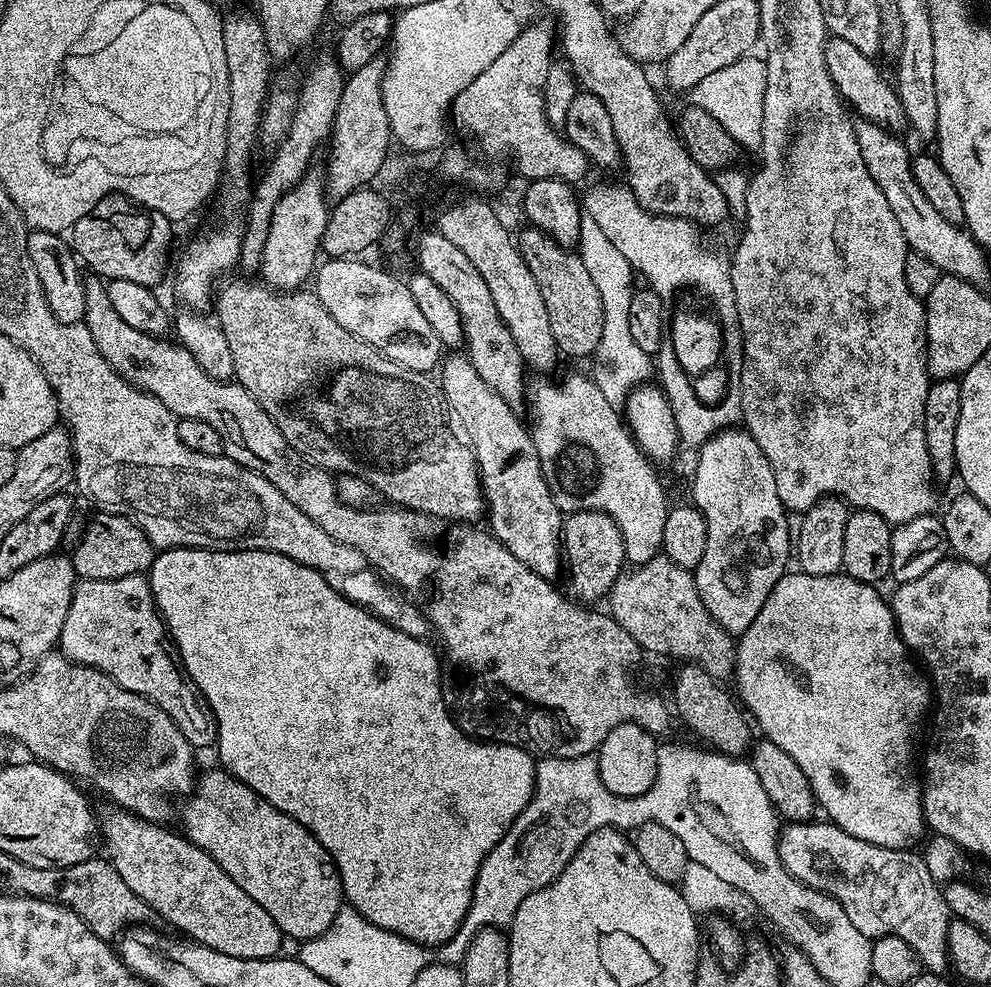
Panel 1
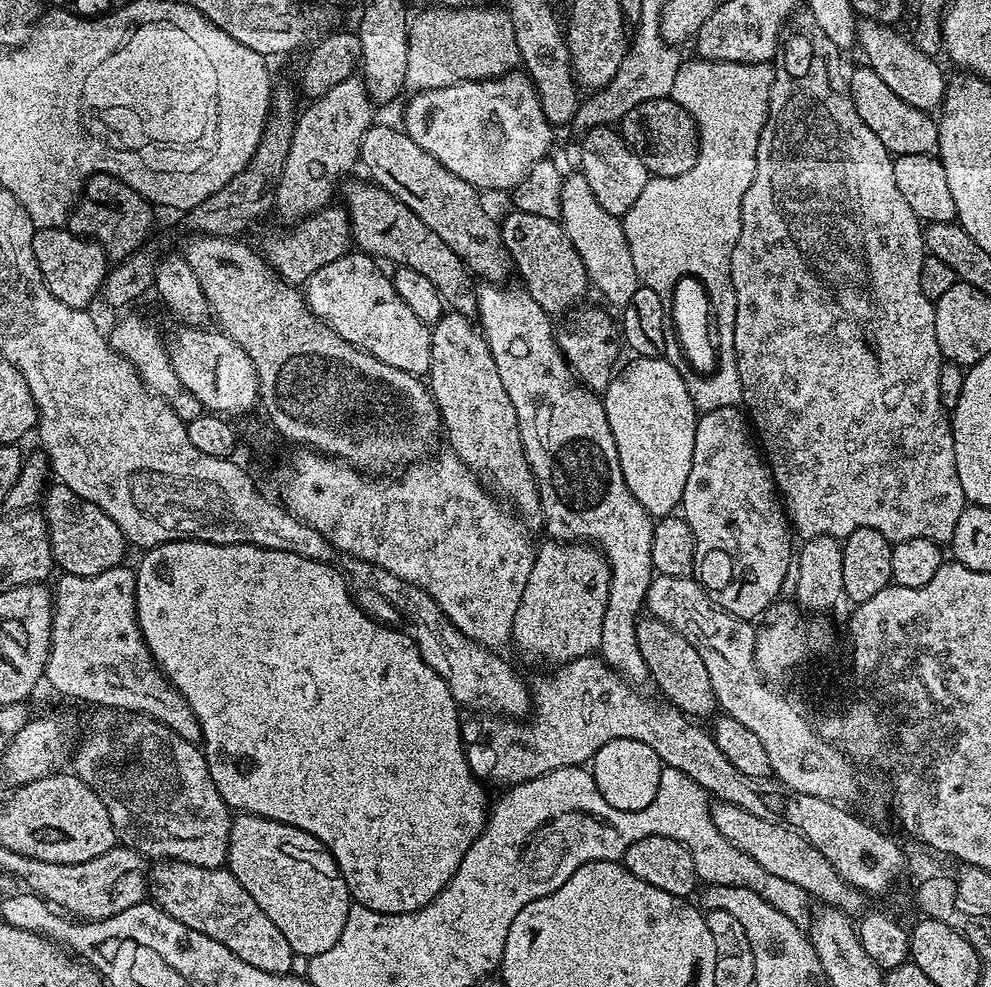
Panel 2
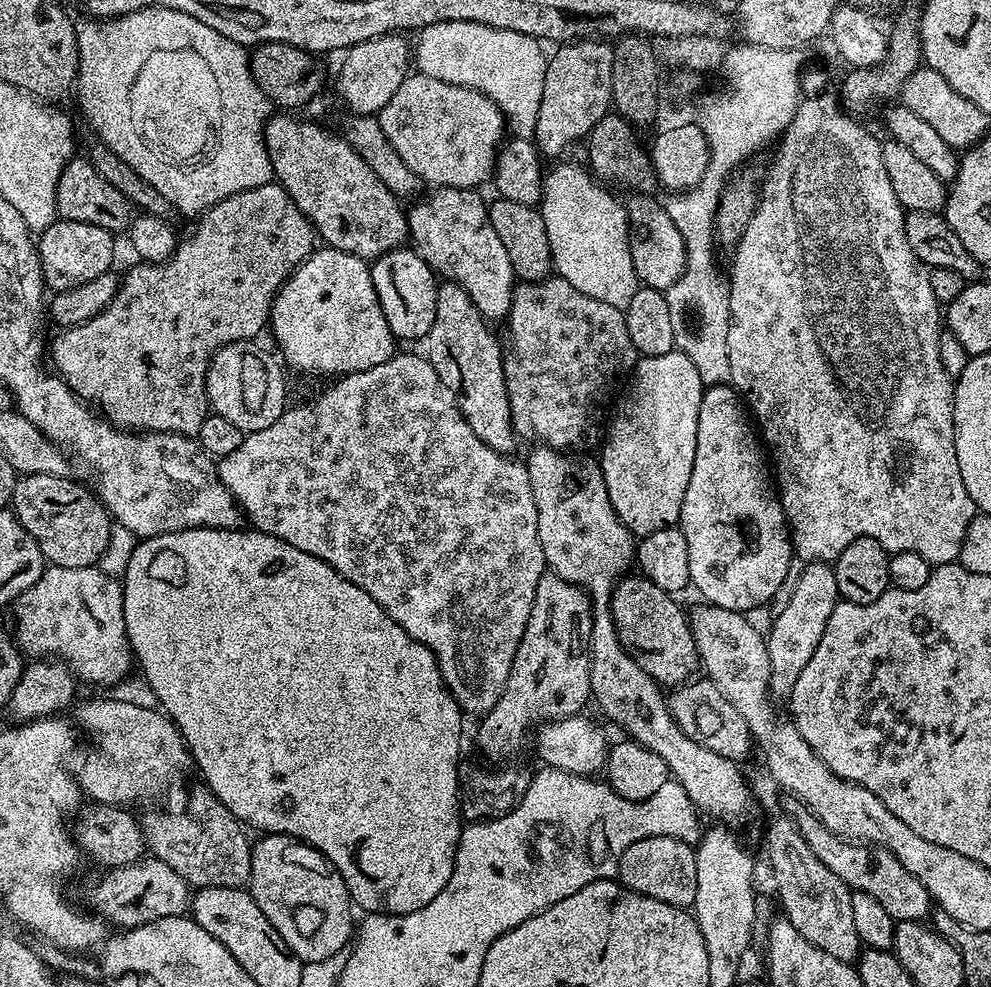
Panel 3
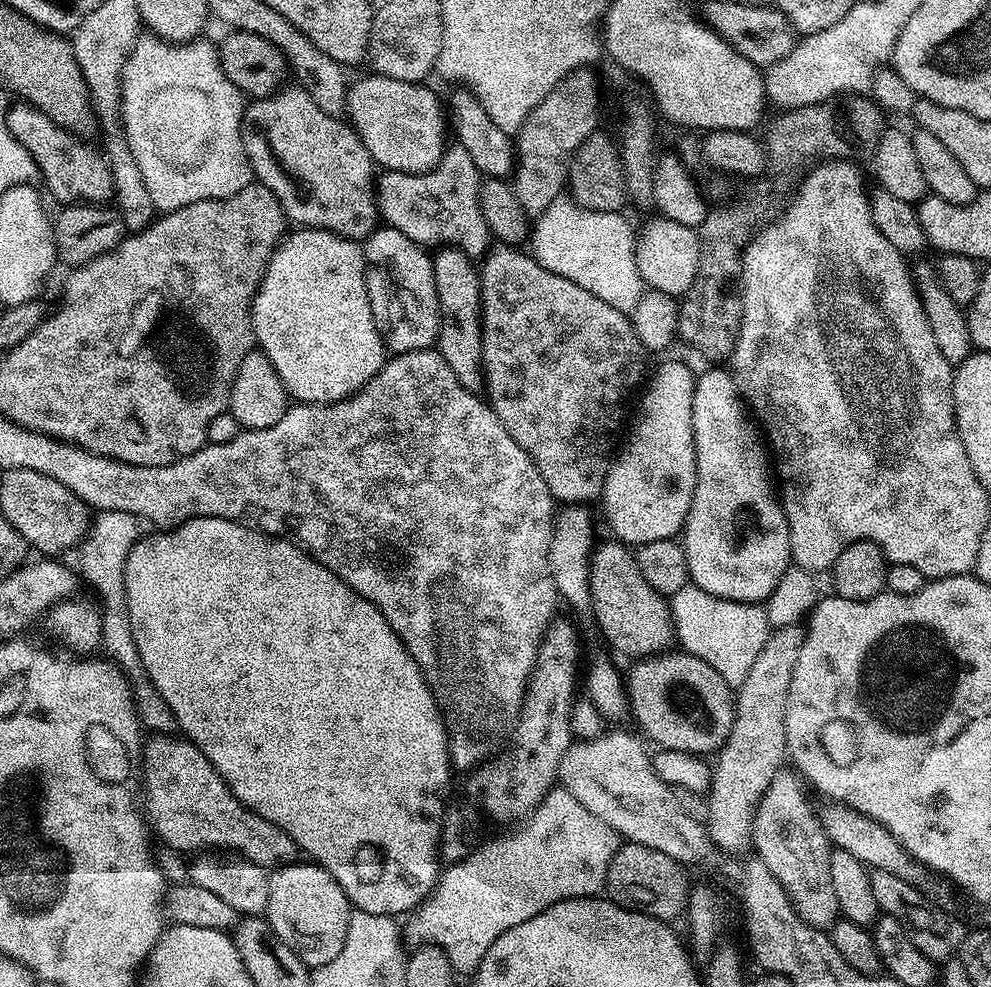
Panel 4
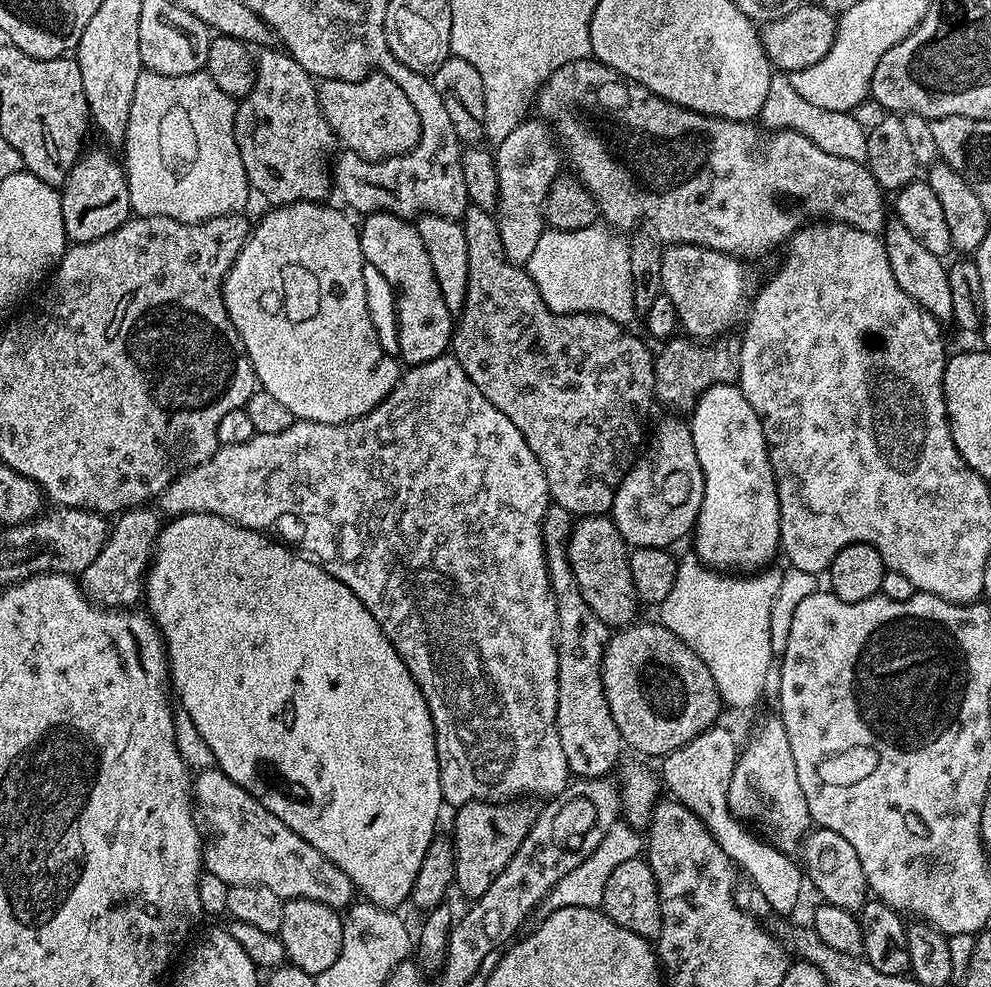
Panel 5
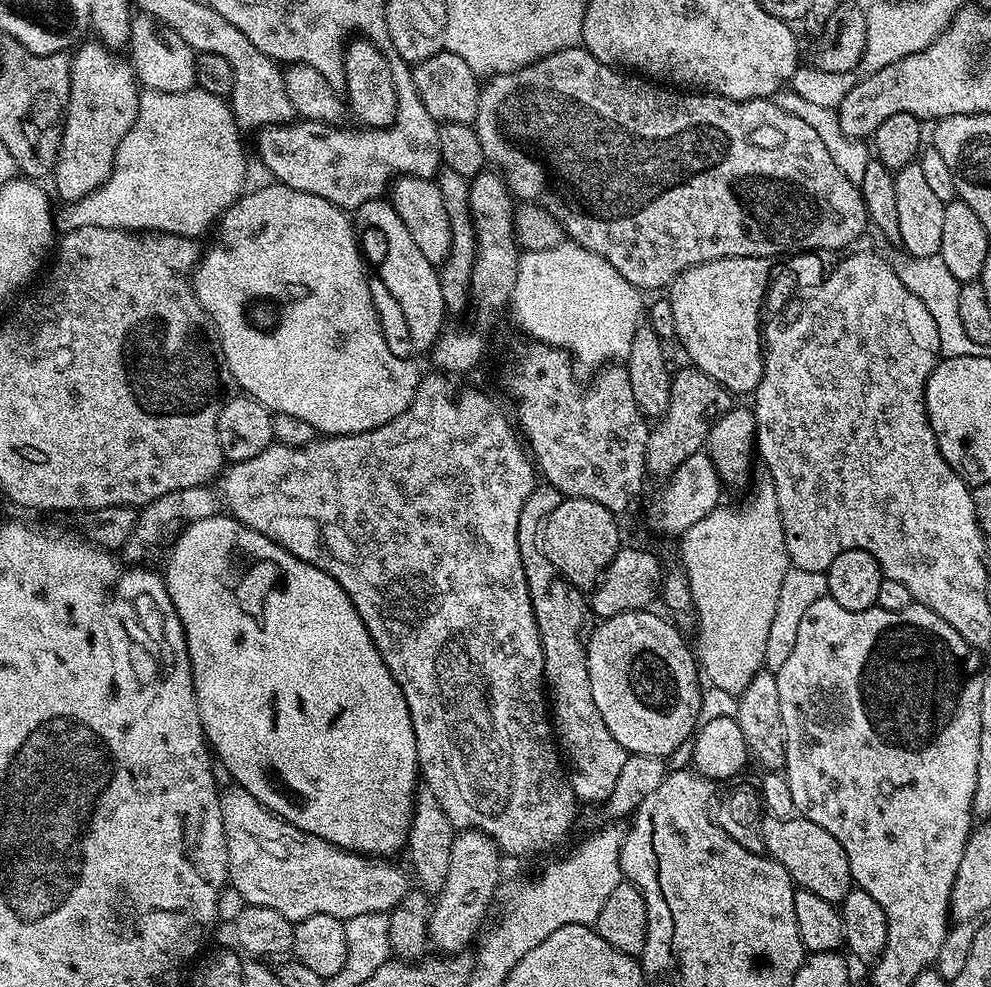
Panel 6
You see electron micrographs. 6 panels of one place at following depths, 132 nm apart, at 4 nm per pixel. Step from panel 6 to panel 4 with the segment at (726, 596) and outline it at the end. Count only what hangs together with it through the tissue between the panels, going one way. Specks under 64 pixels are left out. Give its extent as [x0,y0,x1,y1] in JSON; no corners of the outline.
[670,582,770,686]

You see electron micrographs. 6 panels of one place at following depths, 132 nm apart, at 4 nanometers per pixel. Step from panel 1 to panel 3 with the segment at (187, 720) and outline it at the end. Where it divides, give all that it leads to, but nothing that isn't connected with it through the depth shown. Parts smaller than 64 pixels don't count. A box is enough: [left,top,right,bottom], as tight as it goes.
[11,566,134,686]

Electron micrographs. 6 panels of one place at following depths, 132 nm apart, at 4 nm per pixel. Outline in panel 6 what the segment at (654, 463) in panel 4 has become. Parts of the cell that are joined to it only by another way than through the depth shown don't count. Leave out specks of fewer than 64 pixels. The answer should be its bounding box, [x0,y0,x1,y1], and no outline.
[648,451,722,538]

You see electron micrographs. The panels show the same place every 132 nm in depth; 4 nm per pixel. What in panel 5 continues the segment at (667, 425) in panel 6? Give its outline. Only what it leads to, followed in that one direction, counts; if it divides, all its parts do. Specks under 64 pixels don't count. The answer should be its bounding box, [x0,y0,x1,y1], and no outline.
[655,338,740,414]

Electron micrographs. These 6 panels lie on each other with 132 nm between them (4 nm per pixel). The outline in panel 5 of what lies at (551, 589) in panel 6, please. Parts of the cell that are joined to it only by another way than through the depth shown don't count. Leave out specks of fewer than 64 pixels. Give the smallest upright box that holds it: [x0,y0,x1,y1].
[542,503,626,778]

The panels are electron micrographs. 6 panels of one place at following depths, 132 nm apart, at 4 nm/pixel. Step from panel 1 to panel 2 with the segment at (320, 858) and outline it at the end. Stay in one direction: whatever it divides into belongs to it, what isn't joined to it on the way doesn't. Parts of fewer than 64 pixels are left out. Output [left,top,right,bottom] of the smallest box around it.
[226,814,354,958]

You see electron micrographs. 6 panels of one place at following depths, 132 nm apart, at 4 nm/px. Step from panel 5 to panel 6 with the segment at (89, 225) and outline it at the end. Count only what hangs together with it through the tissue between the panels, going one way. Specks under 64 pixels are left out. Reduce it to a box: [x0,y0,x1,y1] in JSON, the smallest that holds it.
[54,42,141,202]

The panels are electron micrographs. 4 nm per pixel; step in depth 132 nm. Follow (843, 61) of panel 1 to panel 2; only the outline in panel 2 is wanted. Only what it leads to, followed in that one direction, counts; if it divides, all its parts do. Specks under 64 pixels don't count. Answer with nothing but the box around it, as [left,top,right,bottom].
[850,66,939,157]

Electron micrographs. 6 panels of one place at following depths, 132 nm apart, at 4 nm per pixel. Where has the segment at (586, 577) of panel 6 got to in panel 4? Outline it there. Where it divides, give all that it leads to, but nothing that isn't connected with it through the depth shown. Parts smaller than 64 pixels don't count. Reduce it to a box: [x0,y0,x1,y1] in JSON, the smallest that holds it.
[590,538,676,658]

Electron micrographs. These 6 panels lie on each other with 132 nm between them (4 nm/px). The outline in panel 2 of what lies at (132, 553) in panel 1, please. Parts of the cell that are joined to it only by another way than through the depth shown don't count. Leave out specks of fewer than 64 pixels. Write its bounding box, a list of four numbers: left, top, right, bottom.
[42,482,126,576]

